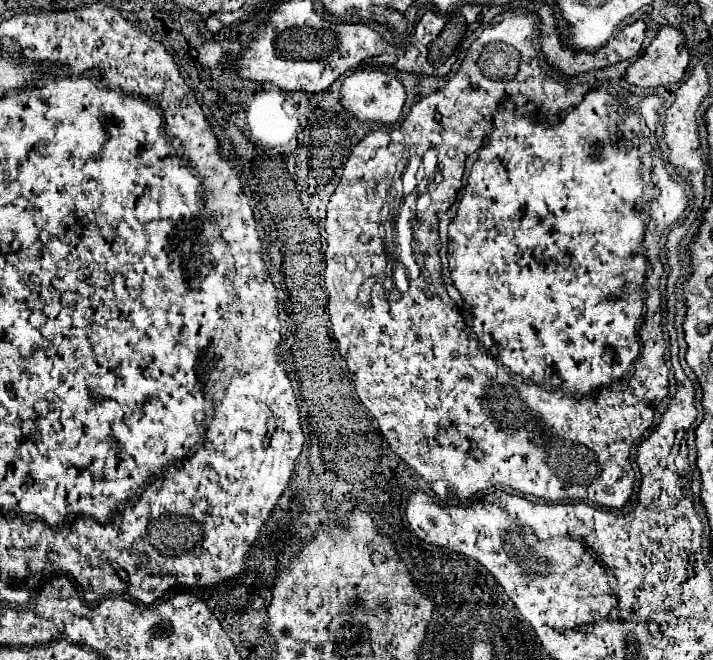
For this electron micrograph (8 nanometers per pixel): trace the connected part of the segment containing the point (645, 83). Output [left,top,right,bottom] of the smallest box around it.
[626,28,690,88]

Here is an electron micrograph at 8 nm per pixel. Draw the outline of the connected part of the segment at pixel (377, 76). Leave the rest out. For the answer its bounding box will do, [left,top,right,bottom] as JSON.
[340,70,406,126]

